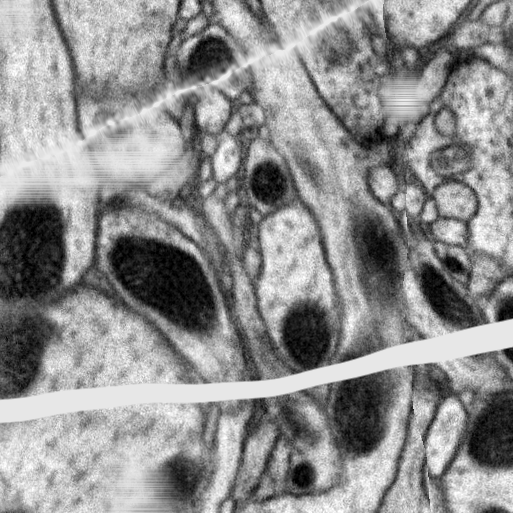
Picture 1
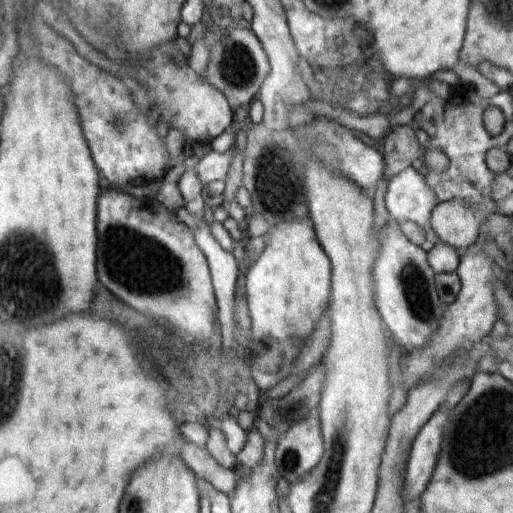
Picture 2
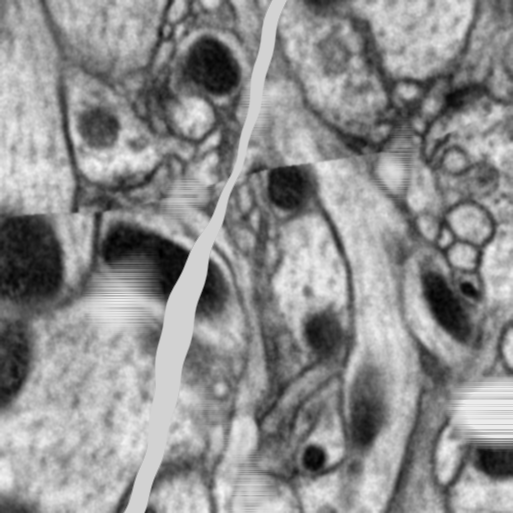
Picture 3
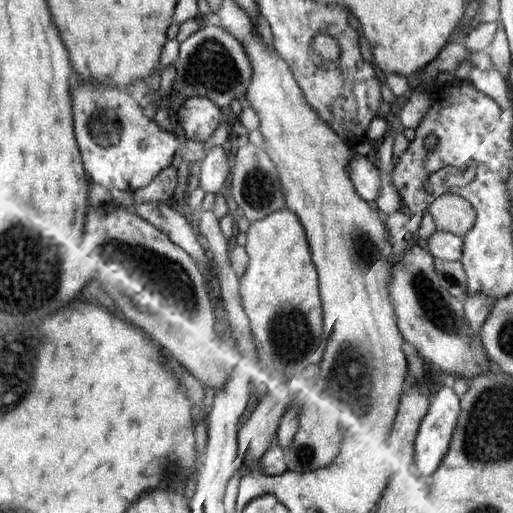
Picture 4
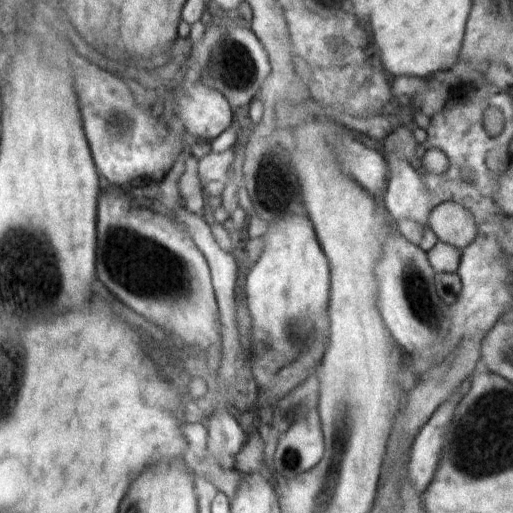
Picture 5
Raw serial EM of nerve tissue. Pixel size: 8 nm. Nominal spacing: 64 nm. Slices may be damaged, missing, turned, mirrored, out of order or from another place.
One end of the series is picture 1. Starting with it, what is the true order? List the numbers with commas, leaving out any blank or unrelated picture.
1, 4, 3, 5, 2

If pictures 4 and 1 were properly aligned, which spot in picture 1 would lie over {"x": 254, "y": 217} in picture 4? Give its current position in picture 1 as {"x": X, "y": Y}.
{"x": 267, "y": 211}

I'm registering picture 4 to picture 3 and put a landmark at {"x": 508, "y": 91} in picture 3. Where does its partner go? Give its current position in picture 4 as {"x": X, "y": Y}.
{"x": 496, "y": 86}

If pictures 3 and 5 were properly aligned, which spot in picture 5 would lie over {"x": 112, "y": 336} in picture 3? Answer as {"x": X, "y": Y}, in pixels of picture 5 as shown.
{"x": 113, "y": 343}

